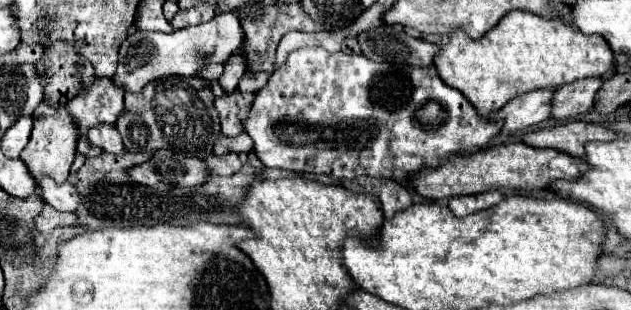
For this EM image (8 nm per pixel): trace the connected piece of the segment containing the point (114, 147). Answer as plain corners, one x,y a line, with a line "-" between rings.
98,125
98,127
90,129
86,137
92,145
100,147
106,153
112,153
112,155
122,155
124,153
122,139
120,139
118,131
114,129
114,125

